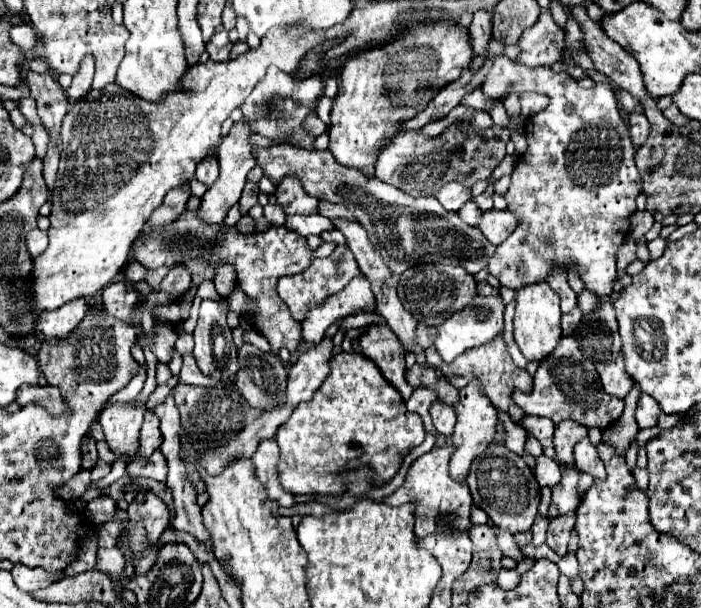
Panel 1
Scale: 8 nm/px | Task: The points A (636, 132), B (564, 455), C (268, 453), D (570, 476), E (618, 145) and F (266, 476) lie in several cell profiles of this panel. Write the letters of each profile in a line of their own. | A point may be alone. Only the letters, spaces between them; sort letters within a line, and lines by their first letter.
A
B
C F
D
E

